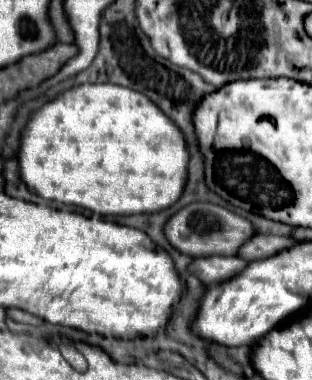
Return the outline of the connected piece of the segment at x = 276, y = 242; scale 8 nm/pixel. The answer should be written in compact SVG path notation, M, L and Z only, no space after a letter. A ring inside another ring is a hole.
M254 234L250 240L246 240L238 248L238 256L244 260L258 260L268 258L274 252L280 252L282 248L290 248L296 244L296 240L288 240L286 236L274 236L274 234Z

